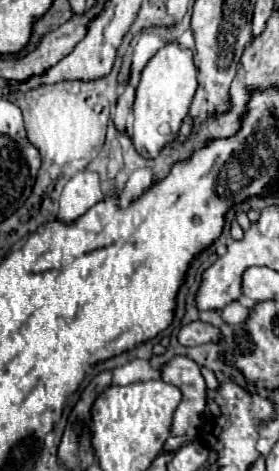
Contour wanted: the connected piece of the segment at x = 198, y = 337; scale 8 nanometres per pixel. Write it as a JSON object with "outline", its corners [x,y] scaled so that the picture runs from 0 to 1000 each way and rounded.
{"outline":[[[685,684],[649,696],[642,705],[642,726],[649,730],[735,730],[735,726],[792,726],[799,705],[756,688],[735,684]]]}

